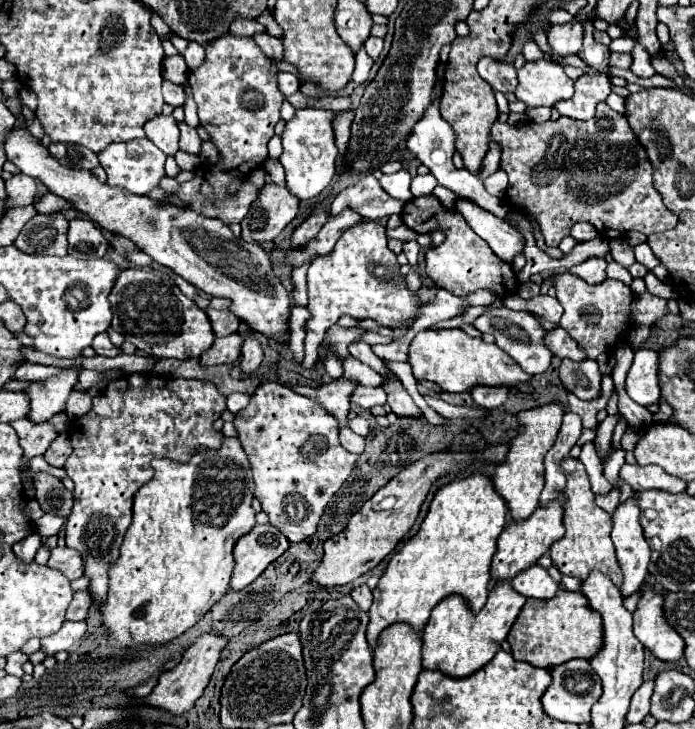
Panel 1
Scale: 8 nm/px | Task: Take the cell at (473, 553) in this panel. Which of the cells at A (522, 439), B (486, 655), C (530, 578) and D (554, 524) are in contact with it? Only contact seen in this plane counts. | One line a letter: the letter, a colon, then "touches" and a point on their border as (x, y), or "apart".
A: touches (501, 498)
B: touches (464, 599)
C: apart
D: touches (495, 552)

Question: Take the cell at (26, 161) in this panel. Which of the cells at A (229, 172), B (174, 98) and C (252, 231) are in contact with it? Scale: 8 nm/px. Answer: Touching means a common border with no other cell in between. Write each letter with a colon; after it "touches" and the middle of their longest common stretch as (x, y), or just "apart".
A: touches (207, 215)
B: apart
C: touches (249, 240)

